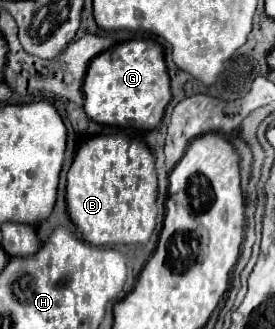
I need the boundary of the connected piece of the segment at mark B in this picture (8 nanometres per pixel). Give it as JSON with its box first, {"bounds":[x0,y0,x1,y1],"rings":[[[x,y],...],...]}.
{"bounds":[66,134,158,245],"rings":[[[122,134],[96,135],[84,141],[68,171],[66,207],[72,223],[92,245],[148,243],[156,227],[158,179],[154,155],[144,141]]]}

